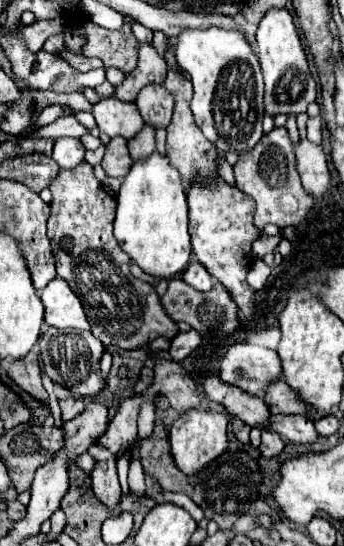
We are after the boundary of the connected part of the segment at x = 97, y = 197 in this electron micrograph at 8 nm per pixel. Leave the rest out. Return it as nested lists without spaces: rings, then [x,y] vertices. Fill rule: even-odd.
[[[88,162],[78,164],[72,170],[60,170],[60,174],[50,184],[52,192],[52,214],[48,218],[48,238],[52,242],[52,252],[56,258],[56,270],[62,280],[68,282],[72,292],[80,298],[86,318],[90,322],[90,332],[102,340],[104,346],[118,346],[122,350],[136,350],[144,348],[156,336],[164,336],[172,340],[180,330],[178,324],[166,314],[156,290],[152,284],[142,282],[130,274],[130,256],[118,246],[112,228],[116,216],[116,198],[96,180],[94,170]]]

